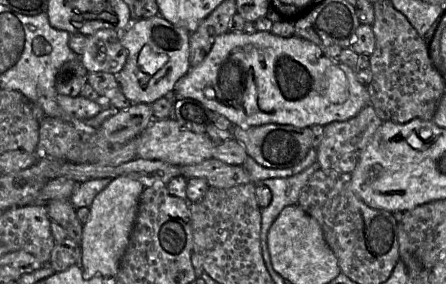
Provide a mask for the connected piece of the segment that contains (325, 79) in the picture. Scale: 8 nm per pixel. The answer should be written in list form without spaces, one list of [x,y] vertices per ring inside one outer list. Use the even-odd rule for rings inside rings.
[[[226,32],[218,36],[210,52],[205,59],[195,68],[191,68],[175,85],[174,99],[189,98],[202,103],[205,107],[219,113],[231,121],[234,125],[243,127],[260,126],[269,123],[286,124],[298,128],[311,127],[313,125],[325,126],[331,122],[346,121],[356,116],[364,107],[370,104],[370,95],[367,87],[361,84],[357,78],[355,69],[348,67],[337,59],[329,57],[314,43],[297,36],[282,38],[271,32]]]

